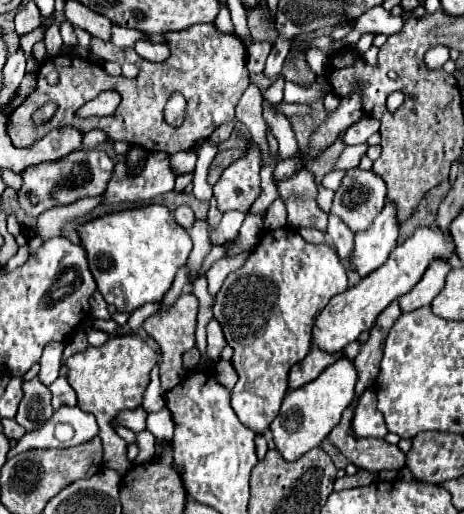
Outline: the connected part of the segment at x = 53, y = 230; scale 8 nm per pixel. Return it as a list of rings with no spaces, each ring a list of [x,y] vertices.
[[[102,195],[96,197],[87,197],[83,200],[77,200],[71,206],[57,206],[51,210],[45,210],[37,218],[37,236],[41,236],[43,242],[61,236],[63,228],[71,222],[75,222],[79,216],[87,216],[95,206],[102,202]]]

